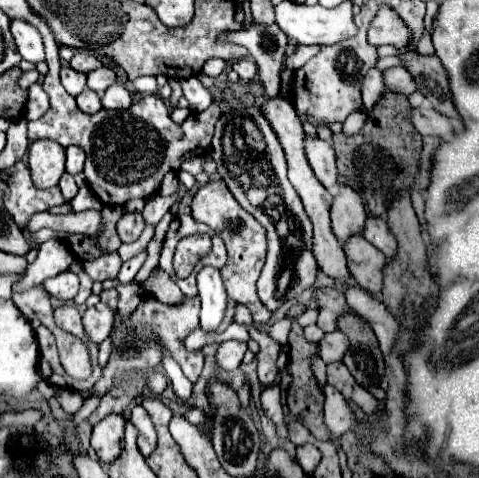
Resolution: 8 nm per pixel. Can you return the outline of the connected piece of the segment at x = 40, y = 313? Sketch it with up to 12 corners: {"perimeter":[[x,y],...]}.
{"perimeter":[[44,286],[20,292],[16,306],[46,328],[54,326],[54,306]]}

